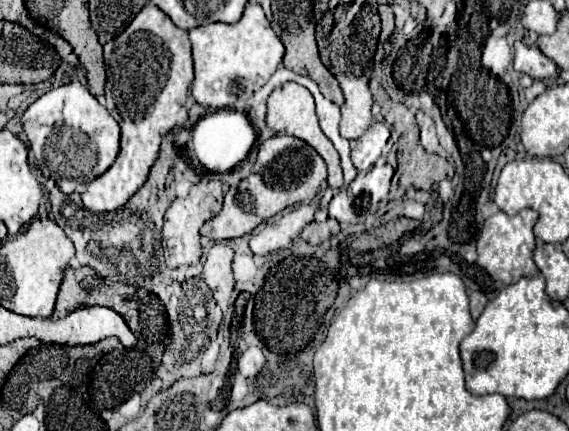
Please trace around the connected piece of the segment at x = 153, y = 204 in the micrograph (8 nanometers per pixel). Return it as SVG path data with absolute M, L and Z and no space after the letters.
M168 133L162 139L160 153L156 163L152 165L146 183L128 199L128 203L114 213L92 213L88 211L78 193L66 195L60 187L50 191L50 219L56 221L66 237L76 247L76 259L80 265L92 267L100 277L128 283L134 287L148 289L160 297L166 307L168 323L174 339L174 349L166 351L162 357L162 365L156 371L156 381L160 381L160 389L170 387L174 381L182 377L202 375L202 349L208 343L210 335L218 333L222 311L212 299L212 291L202 279L202 263L184 265L180 269L168 269L162 257L160 233L162 219L176 197L176 181L188 177L194 169L176 153L174 135Z

